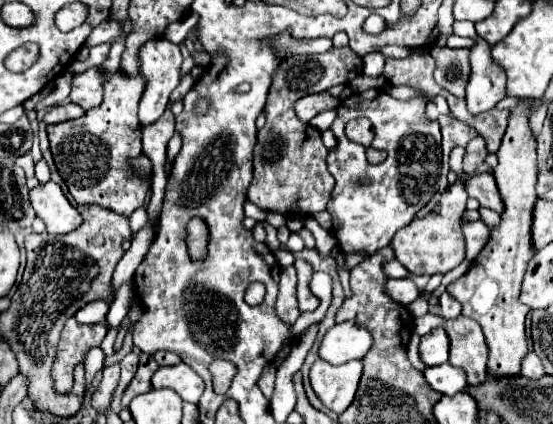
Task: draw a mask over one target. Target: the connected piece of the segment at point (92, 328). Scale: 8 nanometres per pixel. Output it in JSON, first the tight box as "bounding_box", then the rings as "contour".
{"bounding_box":[53,317,107,393],"contour":[[[73,317],[65,323],[61,331],[61,341],[57,347],[57,359],[53,365],[55,389],[67,393],[73,387],[73,369],[85,361],[85,353],[91,347],[101,345],[107,329],[99,325],[81,325]]]}

